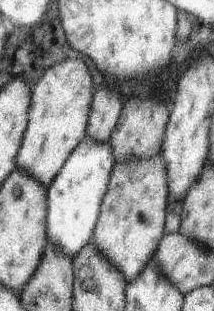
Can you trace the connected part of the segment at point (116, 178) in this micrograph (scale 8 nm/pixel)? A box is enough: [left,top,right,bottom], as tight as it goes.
[93,155,170,285]

